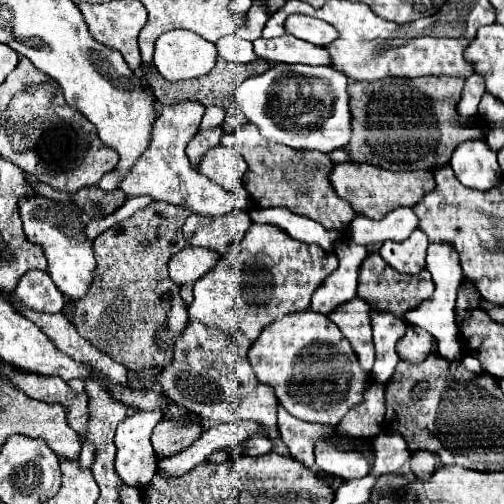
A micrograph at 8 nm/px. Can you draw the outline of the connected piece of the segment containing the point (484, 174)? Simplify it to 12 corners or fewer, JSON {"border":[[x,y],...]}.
{"border":[[485,139],[463,142],[449,164],[475,190],[501,184],[497,153]]}

